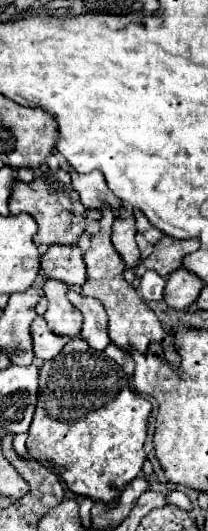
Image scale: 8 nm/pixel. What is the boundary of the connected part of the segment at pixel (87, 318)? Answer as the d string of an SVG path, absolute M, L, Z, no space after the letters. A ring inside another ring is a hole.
M68 292L68 300L70 304L82 312L82 330L80 330L80 338L88 342L90 348L94 350L104 350L110 344L108 332L106 332L106 310L104 306L96 300L96 298L86 298L80 296L78 292Z

